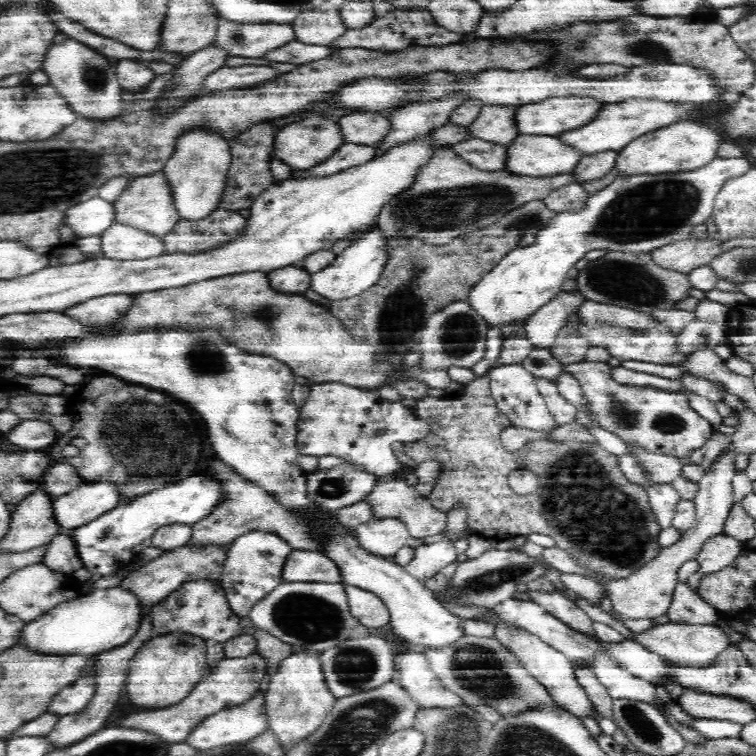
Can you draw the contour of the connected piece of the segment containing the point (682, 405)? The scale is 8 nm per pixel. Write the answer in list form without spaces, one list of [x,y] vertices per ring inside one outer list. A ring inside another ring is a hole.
[[[582,361],[562,365],[581,383],[588,408],[594,415],[595,424],[616,434],[624,442],[636,443],[644,448],[663,455],[682,457],[693,450],[701,449],[704,443],[716,436],[717,431],[701,414],[690,407],[683,394],[662,390],[656,387],[626,386],[611,379],[611,367],[607,362]]]

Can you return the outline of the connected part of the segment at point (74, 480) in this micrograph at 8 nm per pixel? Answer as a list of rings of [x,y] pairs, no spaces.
[[[53,462],[42,477],[42,487],[54,498],[67,495],[76,490],[85,481],[74,466],[62,462]]]

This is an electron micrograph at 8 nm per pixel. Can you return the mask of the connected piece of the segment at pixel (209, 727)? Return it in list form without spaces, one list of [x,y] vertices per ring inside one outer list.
[[[259,689],[248,702],[221,710],[203,719],[202,722],[198,723],[198,726],[195,726],[185,741],[187,745],[198,751],[206,751],[218,746],[234,745],[256,739],[269,727],[265,704],[265,695]]]

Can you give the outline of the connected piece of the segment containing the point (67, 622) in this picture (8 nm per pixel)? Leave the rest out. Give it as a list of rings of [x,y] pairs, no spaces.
[[[128,587],[96,589],[71,602],[56,605],[38,621],[26,623],[17,644],[28,645],[41,654],[97,656],[125,645],[141,628],[144,615],[141,598]]]

